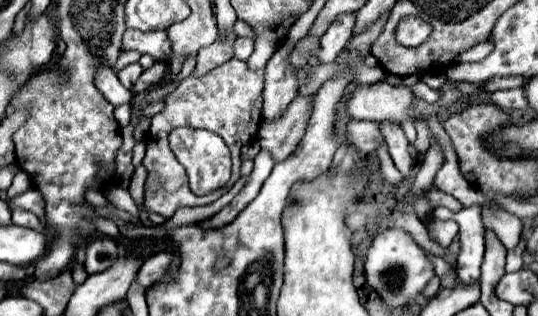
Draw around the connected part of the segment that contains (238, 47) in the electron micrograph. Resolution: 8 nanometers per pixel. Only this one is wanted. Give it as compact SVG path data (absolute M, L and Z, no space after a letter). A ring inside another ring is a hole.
M237 38L233 42L233 54L239 60L247 60L251 56L251 50L253 50L253 38Z

